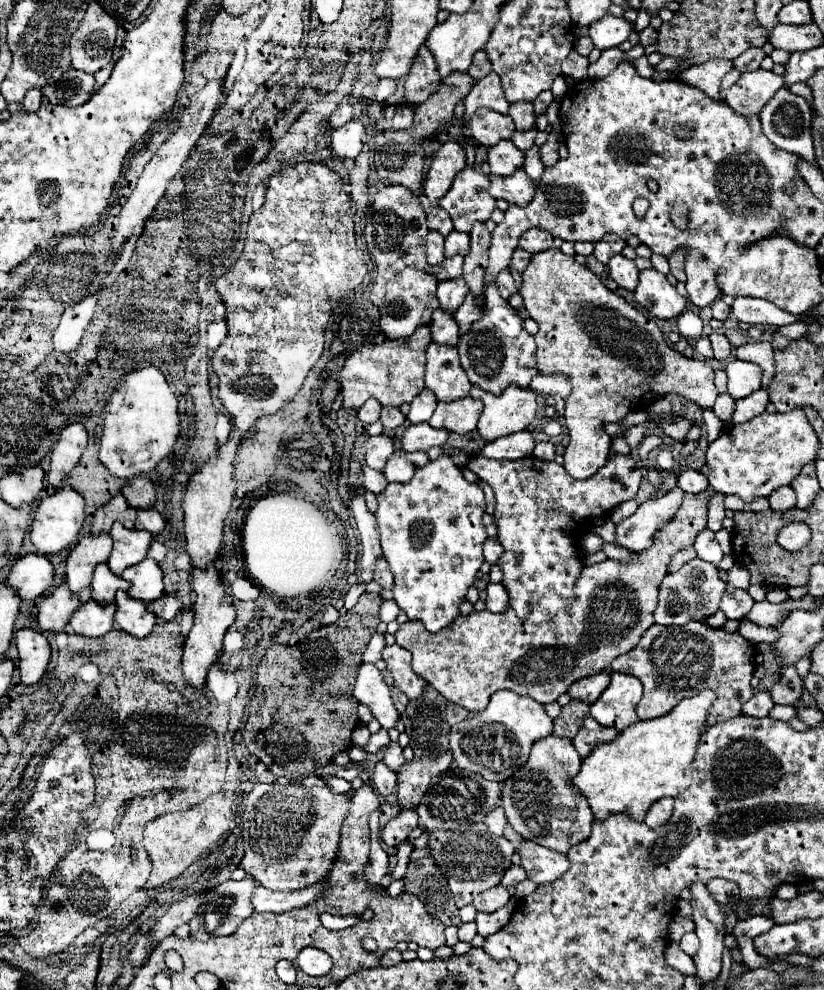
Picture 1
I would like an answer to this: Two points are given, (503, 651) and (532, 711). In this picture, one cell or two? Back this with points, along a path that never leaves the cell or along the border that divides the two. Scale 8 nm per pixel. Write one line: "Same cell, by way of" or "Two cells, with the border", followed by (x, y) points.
Two cells, with the border (487, 708), (490, 698), (500, 690), (511, 690), (520, 696), (529, 696), (531, 699), (536, 700), (536, 702), (541, 702), (545, 705)

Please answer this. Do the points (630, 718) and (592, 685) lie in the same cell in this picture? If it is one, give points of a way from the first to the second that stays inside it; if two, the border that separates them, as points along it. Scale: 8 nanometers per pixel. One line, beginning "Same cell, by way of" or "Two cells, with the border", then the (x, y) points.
Two cells, with the border (590, 705), (594, 704), (608, 687), (610, 683), (610, 673), (608, 670)

